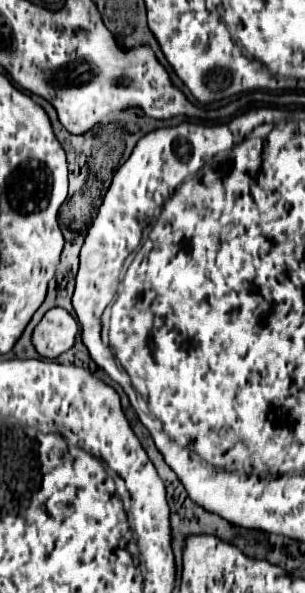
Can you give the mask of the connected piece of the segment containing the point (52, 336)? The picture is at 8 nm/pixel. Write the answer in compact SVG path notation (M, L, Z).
M52 308L36 326L32 342L40 356L58 358L60 354L68 352L74 346L76 334L78 334L76 320L64 308Z

